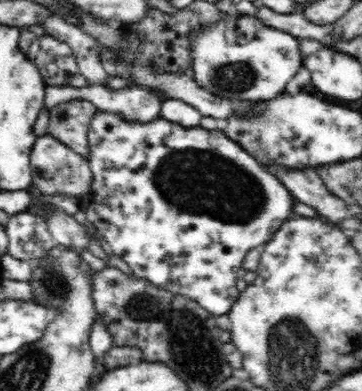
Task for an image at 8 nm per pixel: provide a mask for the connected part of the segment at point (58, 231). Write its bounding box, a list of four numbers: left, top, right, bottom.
[39,205,89,252]

